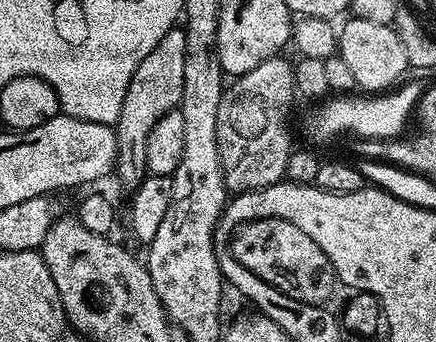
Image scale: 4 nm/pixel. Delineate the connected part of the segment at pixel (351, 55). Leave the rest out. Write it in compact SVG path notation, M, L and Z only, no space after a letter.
M351 16L337 30L337 56L348 63L352 76L356 78L358 89L370 95L377 95L397 86L407 76L409 61L404 53L404 45L393 25L371 23L368 19Z

